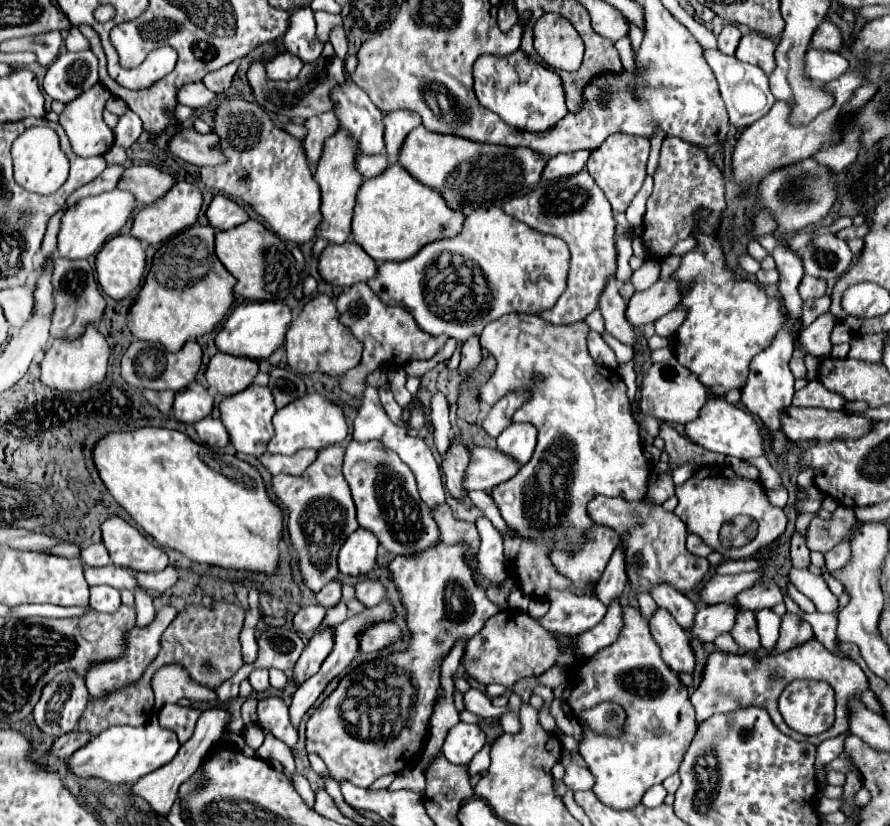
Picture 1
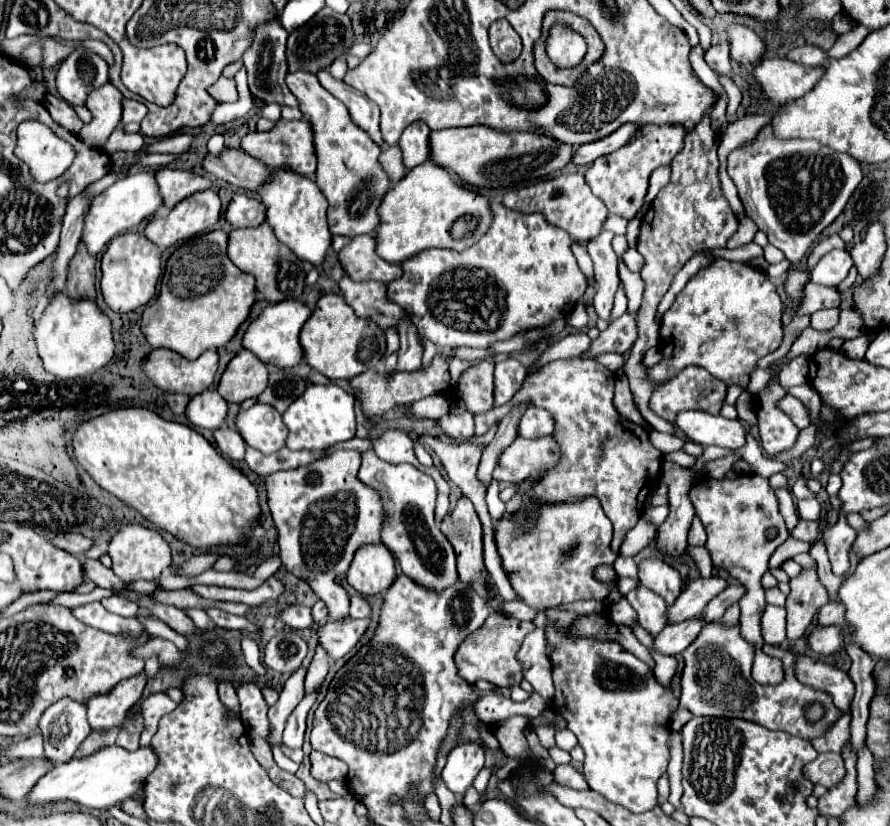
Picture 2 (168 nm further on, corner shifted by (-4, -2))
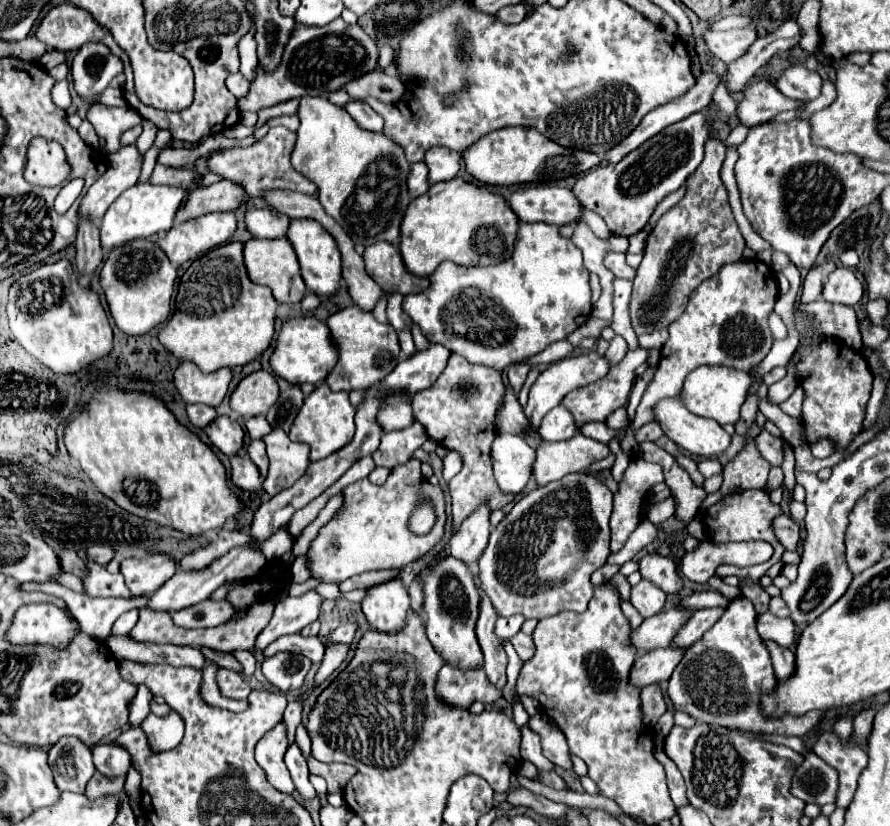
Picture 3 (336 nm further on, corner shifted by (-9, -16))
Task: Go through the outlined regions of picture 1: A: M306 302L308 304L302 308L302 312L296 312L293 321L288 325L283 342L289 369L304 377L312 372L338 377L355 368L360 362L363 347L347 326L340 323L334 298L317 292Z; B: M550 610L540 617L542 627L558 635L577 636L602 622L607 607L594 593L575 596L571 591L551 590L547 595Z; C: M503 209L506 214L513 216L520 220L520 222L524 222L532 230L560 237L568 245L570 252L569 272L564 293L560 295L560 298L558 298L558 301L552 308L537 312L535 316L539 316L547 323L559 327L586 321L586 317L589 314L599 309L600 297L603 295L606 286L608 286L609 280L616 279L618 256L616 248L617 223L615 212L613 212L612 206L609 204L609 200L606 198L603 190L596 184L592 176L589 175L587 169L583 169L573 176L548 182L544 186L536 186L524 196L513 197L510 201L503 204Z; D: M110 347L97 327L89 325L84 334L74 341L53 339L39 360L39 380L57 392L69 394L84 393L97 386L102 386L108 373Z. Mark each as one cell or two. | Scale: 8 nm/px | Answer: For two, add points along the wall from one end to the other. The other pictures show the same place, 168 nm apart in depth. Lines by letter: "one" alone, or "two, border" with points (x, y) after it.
A: one
B: one
C: one
D: one

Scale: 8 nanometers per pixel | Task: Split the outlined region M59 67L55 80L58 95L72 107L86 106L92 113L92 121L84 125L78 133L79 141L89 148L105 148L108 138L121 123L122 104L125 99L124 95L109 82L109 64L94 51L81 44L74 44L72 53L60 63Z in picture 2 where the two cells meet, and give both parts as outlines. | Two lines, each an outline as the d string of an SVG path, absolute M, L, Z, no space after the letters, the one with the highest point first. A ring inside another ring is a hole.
M74 44L72 53L59 67L56 89L72 107L85 106L88 94L109 82L109 64L81 44Z
M110 82L88 94L85 106L92 113L92 121L78 133L83 145L93 149L105 148L108 138L121 123L124 99Z

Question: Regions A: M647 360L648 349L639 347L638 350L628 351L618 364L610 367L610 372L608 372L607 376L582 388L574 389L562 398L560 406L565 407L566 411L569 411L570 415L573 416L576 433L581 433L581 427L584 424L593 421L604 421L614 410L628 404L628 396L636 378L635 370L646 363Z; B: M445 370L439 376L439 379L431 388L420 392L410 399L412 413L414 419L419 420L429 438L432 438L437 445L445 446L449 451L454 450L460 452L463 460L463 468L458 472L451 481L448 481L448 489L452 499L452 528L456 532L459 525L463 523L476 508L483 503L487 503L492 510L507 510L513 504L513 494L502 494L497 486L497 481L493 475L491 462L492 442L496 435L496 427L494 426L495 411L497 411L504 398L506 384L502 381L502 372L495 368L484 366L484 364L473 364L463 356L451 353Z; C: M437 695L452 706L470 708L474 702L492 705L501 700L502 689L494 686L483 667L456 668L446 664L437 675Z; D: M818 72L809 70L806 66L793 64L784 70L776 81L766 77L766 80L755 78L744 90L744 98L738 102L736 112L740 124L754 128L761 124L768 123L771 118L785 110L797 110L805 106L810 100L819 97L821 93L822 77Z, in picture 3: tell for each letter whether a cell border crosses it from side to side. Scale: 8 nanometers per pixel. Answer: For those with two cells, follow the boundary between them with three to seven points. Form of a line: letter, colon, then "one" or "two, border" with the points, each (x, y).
A: one
B: one
C: one
D: two, border (776, 81), (775, 84), (790, 98), (803, 99), (806, 102)

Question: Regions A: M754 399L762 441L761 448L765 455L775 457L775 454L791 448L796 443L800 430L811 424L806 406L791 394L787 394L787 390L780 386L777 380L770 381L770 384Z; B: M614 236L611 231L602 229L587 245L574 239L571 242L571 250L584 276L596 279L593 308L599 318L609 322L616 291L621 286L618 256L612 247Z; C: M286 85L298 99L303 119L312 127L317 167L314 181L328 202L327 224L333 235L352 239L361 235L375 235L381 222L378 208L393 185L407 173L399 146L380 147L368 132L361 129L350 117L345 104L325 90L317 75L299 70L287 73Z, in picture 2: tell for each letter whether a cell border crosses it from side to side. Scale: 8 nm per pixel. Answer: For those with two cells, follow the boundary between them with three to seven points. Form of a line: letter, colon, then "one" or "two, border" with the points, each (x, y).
A: two, border (786, 394), (778, 401), (778, 407), (799, 430)
B: two, border (585, 245), (592, 263), (593, 276)
C: two, border (383, 148), (378, 160), (387, 178), (393, 184)

